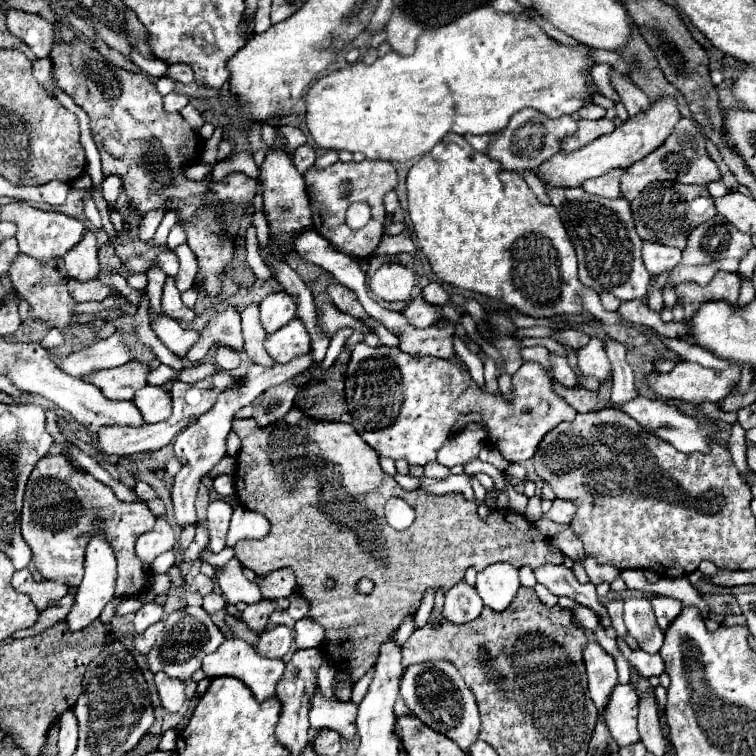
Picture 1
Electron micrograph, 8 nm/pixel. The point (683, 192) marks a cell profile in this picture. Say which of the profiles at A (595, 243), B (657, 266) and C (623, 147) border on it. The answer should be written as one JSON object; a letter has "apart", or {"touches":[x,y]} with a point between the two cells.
{"A":{"touches":[633,222]},"B":{"touches":[662,243]},"C":"apart"}

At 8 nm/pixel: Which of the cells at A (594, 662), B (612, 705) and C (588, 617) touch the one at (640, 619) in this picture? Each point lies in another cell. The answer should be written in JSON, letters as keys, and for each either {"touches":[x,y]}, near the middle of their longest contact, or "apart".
{"A":"apart","B":"apart","C":"apart"}

